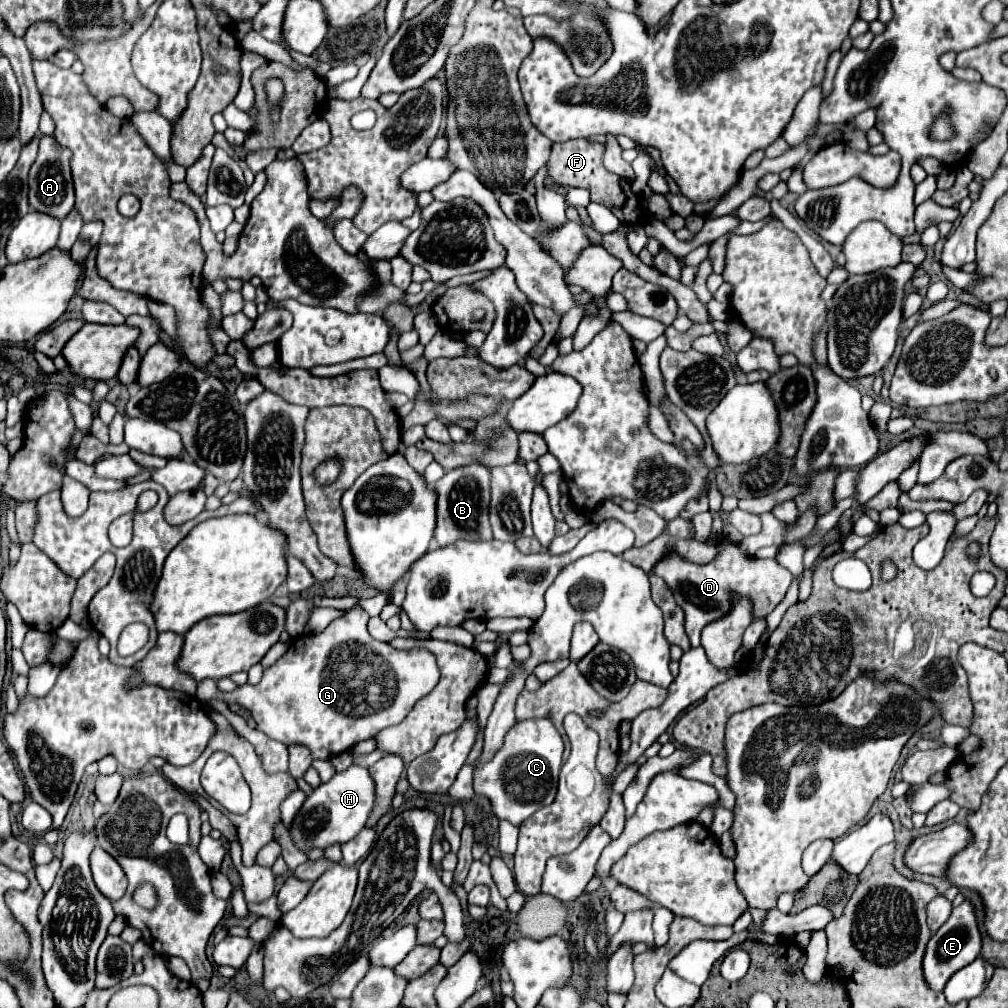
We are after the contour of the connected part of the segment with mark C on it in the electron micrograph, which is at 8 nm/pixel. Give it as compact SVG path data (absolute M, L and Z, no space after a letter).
M535 718L517 722L511 734L507 734L503 748L495 754L495 760L491 760L491 764L475 766L475 794L489 798L491 810L497 818L505 818L517 826L533 812L555 800L561 760L563 740L551 720Z

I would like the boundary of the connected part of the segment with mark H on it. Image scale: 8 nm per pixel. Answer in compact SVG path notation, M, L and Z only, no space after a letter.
M351 766L345 772L335 774L329 782L319 784L311 792L311 796L307 796L301 810L297 812L289 828L293 844L303 854L307 854L313 848L325 850L333 844L345 844L347 840L355 838L359 830L363 830L367 816L371 812L373 800L375 800L375 788L373 788L373 780L367 768Z

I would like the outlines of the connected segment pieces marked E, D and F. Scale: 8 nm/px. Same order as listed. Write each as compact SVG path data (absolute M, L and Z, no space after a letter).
M965 900L961 906L953 908L949 920L931 936L927 944L927 950L923 956L923 976L927 986L935 992L941 992L949 982L949 978L963 966L971 964L979 956L979 952L981 952L981 934L977 928L973 906Z
M733 546L731 554L723 550L721 556L715 558L715 562L705 566L685 562L677 554L667 554L653 572L667 582L677 604L685 610L685 632L693 646L699 646L699 634L703 626L731 612L731 608L735 606L735 596L745 596L751 602L753 620L761 620L785 598L785 592L793 580L791 572L781 568L775 560L747 558L747 554L743 554L737 546Z
M583 138L577 140L569 140L569 142L561 142L561 144L553 144L551 148L551 156L547 162L547 174L553 180L553 184L565 186L565 188L585 188L591 194L591 202L599 202L611 211L621 222L627 224L635 224L641 216L637 212L639 208L639 196L635 194L635 203L629 198L631 192L631 184L615 174L609 174L607 170L603 170L601 164L601 154L603 154L603 146L601 144L589 144Z

